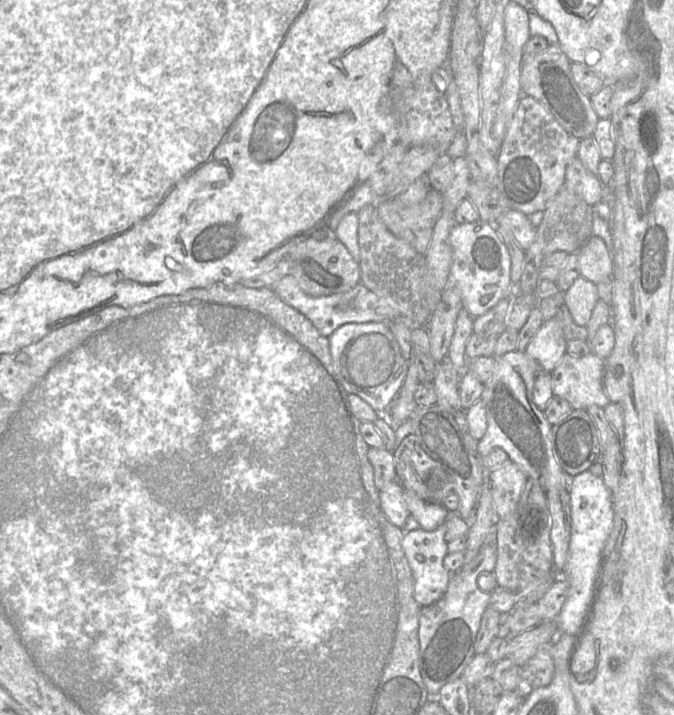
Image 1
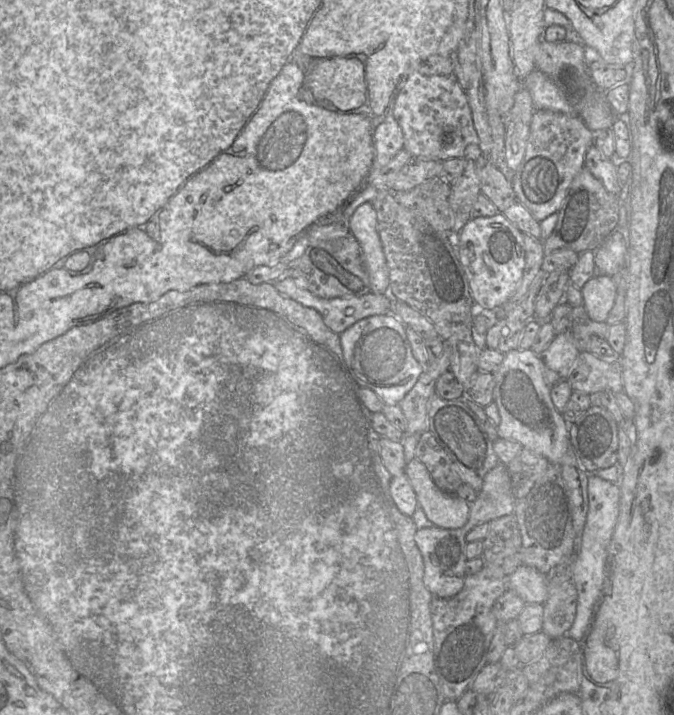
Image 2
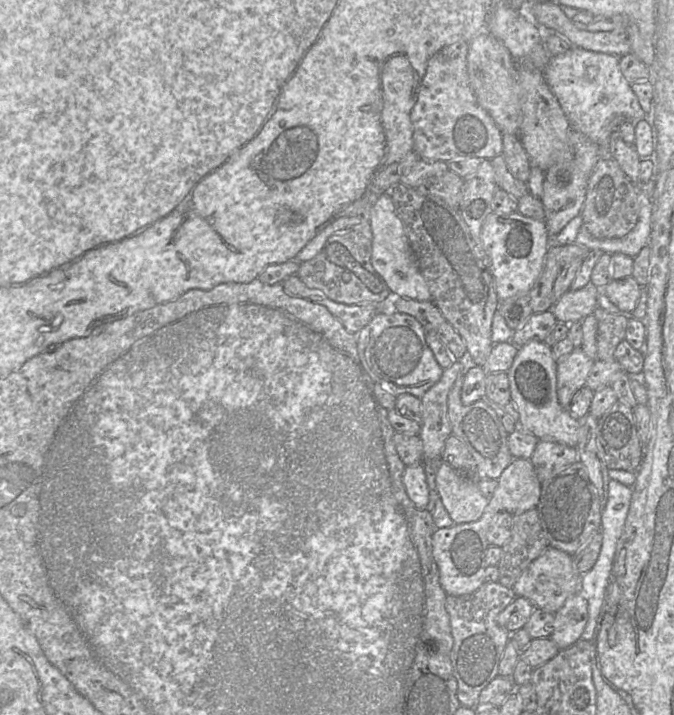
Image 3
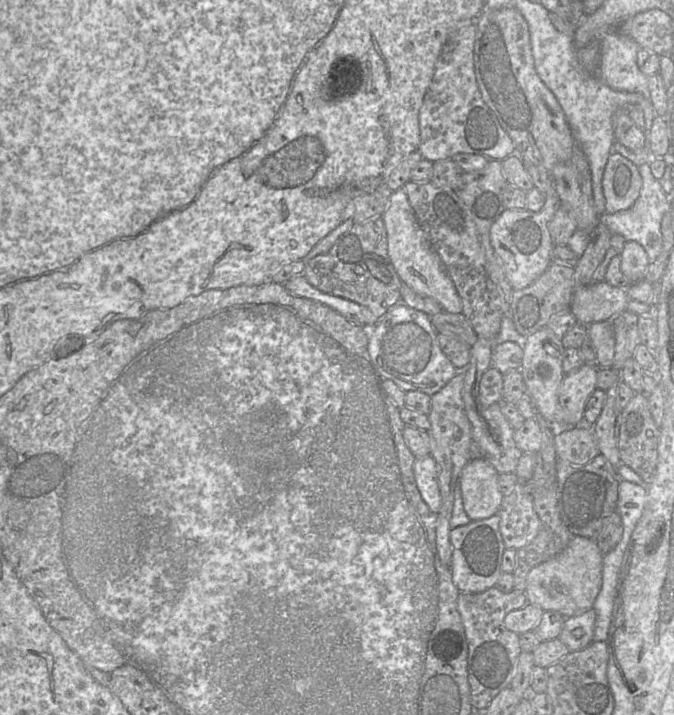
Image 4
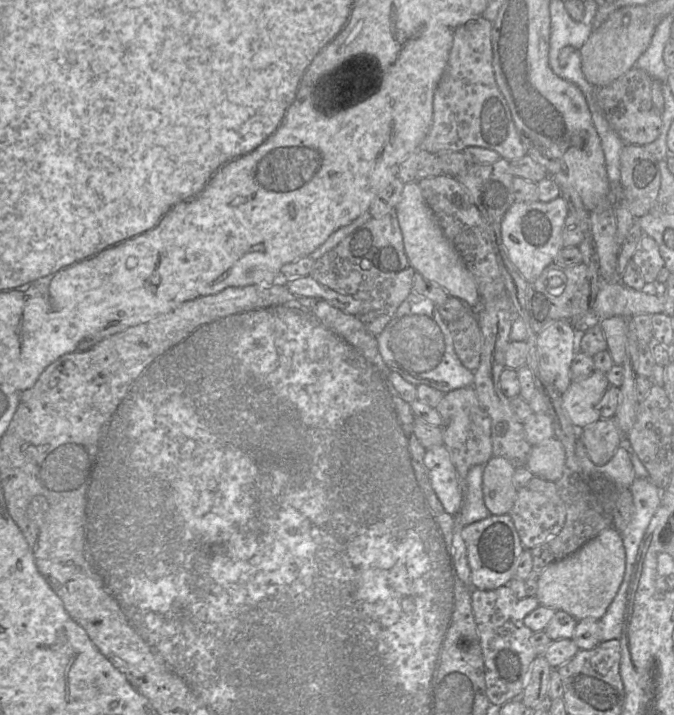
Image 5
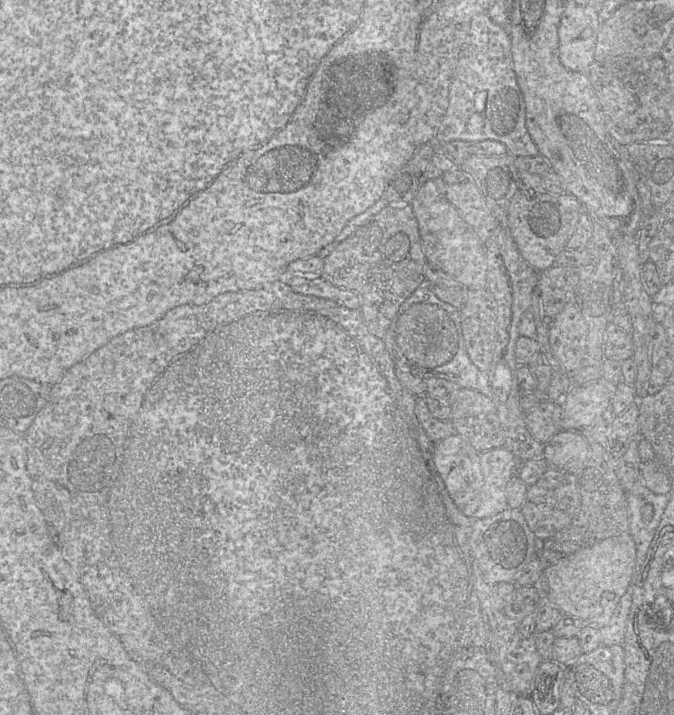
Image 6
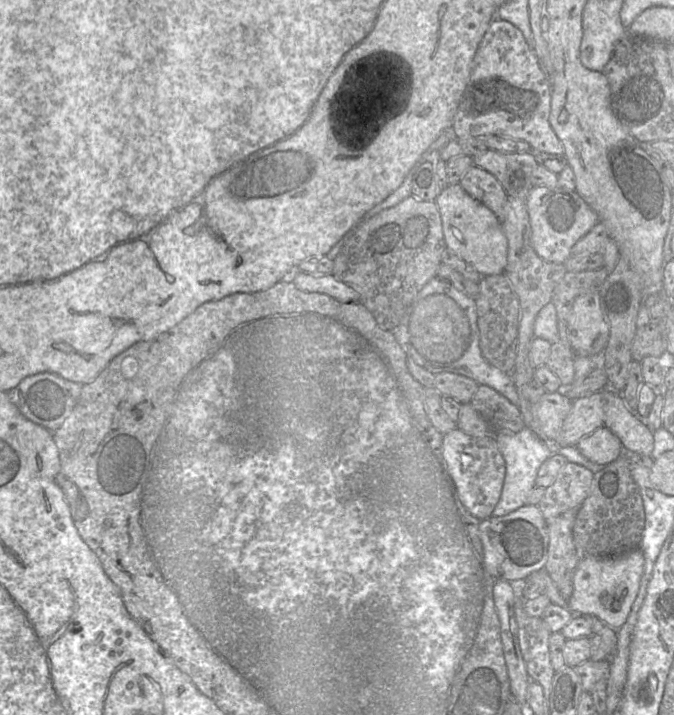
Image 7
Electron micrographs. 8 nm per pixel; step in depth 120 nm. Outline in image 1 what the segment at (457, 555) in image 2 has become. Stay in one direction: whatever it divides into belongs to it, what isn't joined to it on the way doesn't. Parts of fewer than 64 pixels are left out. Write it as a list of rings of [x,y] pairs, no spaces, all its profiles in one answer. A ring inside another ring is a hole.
[[[445,526],[435,531],[417,529],[406,532],[402,539],[402,548],[407,557],[414,581],[414,598],[421,606],[429,606],[440,600],[445,594],[452,574],[445,569],[443,560],[449,553],[445,539]]]

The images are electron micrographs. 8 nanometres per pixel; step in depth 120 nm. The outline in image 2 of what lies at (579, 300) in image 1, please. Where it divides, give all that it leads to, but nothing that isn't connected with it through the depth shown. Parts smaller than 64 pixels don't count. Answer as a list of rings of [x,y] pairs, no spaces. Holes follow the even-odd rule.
[[[596,275],[588,280],[580,289],[582,307],[589,319],[605,322],[614,306],[617,292],[610,276]]]

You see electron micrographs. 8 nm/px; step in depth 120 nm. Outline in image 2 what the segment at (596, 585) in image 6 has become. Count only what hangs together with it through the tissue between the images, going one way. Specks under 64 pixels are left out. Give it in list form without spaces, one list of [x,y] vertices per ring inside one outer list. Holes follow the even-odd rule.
[[[522,565],[504,581],[525,603],[543,605],[550,594],[547,575],[533,567]]]

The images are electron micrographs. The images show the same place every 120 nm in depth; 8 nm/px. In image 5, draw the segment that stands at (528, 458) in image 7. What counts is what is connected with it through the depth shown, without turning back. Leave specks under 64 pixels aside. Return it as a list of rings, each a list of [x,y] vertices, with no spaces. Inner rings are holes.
[[[484,465],[473,466],[464,480],[463,504],[460,522],[462,527],[483,520],[490,516],[483,500],[482,477]]]

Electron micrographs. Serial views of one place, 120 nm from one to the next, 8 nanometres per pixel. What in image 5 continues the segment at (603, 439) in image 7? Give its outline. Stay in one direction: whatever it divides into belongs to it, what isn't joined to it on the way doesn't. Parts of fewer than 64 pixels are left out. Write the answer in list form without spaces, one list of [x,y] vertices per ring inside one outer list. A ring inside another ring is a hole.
[[[552,437],[532,447],[526,467],[535,477],[556,481],[563,474],[565,458],[564,445]]]

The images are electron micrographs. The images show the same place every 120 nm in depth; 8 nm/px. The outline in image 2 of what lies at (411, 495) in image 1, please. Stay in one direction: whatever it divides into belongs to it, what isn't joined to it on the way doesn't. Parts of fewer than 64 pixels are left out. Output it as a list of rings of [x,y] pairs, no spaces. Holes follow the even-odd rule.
[[[416,458],[409,461],[405,474],[415,491],[418,508],[423,510],[434,527],[458,529],[467,523],[470,503],[440,490],[422,462]]]

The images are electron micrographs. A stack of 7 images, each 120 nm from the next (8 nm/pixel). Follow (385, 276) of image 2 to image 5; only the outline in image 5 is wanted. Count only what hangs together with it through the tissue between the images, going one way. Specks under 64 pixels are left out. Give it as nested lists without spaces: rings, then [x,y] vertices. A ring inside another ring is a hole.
[[[418,182],[405,184],[395,212],[403,236],[404,250],[415,273],[437,283],[449,296],[460,299],[465,306],[480,307],[480,294],[476,281],[459,252],[444,235],[423,197]]]

